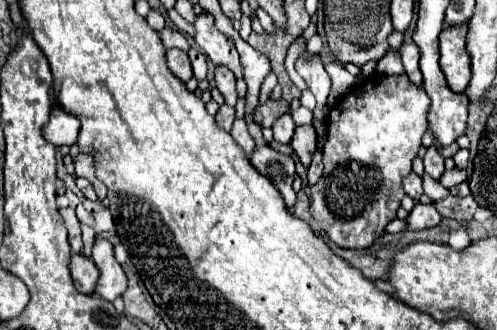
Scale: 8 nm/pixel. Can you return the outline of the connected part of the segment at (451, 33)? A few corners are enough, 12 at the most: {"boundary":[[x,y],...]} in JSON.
{"boundary":[[467,23],[441,31],[441,71],[453,91],[471,79]]}

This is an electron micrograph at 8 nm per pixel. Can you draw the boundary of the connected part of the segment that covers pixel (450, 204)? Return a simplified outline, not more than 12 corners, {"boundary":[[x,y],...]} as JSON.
{"boundary":[[449,195],[435,203],[443,217],[471,221],[477,201]]}

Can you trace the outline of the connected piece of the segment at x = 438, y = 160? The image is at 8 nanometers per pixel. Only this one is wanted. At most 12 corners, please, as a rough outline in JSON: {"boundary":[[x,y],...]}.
{"boundary":[[435,145],[427,149],[425,173],[435,181],[443,175],[443,157]]}

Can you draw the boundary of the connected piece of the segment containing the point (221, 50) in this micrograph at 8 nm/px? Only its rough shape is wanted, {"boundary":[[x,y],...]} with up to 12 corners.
{"boundary":[[199,15],[193,41],[215,63],[243,77],[235,45]]}

